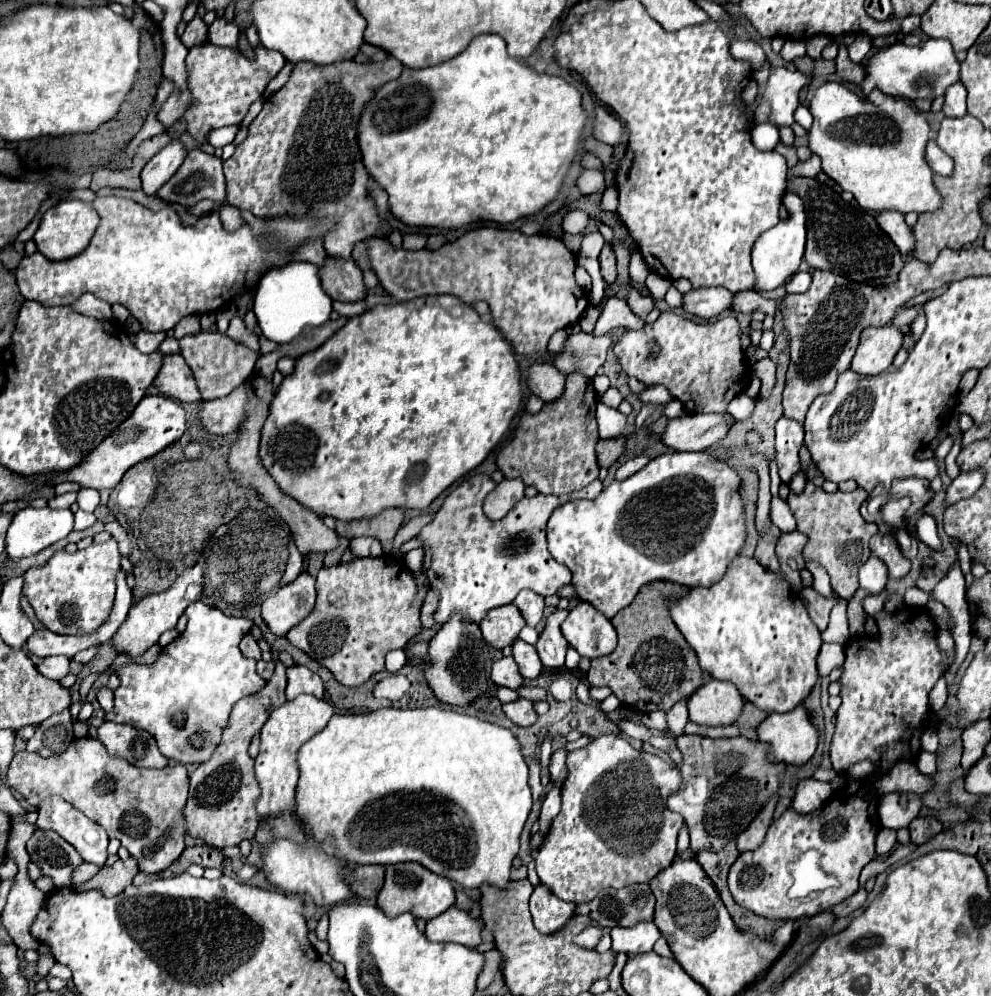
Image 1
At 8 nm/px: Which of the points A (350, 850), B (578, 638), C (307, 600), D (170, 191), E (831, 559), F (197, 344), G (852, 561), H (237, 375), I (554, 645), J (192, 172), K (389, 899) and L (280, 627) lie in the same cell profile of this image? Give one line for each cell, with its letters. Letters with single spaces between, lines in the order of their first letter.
A
B
C L
D J
E G
F H
I
K

